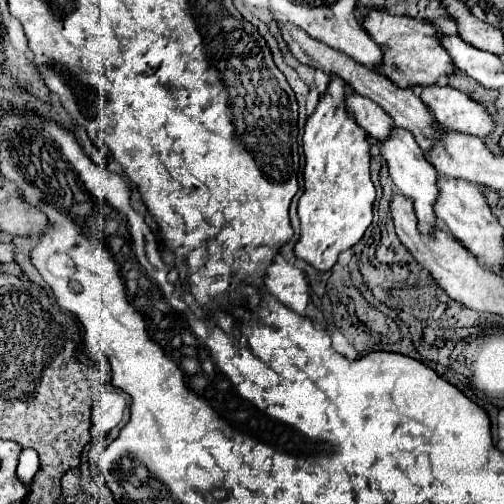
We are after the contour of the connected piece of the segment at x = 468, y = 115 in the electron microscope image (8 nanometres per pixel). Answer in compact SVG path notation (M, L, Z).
M427 85L423 87L421 99L431 109L437 123L449 131L485 137L495 127L495 121L481 103L449 85Z

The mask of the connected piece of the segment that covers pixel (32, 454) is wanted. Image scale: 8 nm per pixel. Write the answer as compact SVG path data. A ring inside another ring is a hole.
M23 449L19 455L19 465L17 465L17 477L25 483L29 483L35 475L35 471L39 469L39 457L37 451L33 449Z

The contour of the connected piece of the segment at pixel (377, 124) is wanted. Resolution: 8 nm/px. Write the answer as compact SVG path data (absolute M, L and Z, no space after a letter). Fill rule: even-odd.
M347 89L345 107L347 107L347 113L357 121L357 125L363 127L371 137L375 137L377 141L383 141L389 137L393 121L379 105L371 103L371 99L359 97L355 91Z

